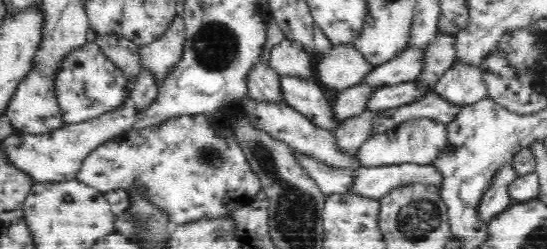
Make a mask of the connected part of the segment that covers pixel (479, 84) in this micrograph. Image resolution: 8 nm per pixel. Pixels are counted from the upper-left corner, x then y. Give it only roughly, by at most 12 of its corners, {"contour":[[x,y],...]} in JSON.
{"contour":[[454,62],[434,92],[469,106],[488,98],[479,67]]}

